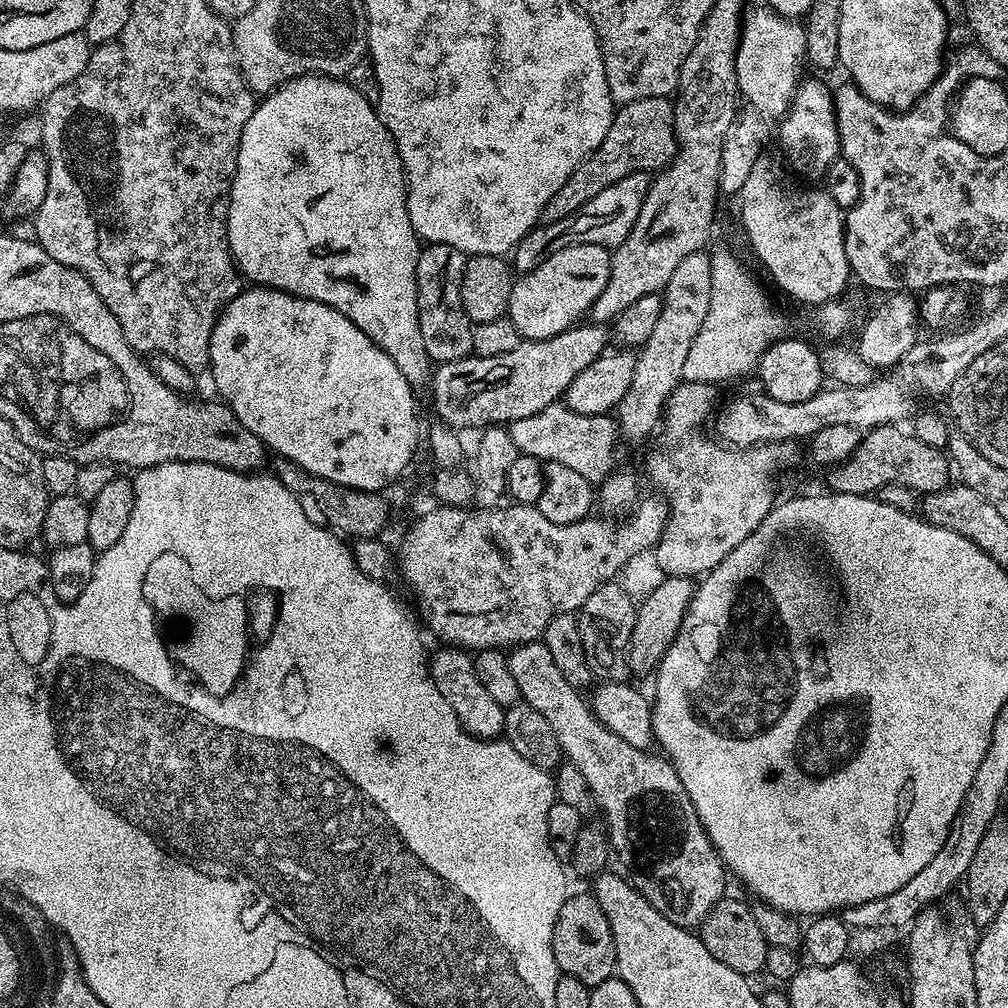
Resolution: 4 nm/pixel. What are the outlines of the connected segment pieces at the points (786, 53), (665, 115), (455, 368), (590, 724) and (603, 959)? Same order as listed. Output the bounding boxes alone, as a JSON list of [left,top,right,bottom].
[[736,10,805,118],[540,96,677,224],[430,322,610,430],[507,642,726,930],[552,891,616,986]]

